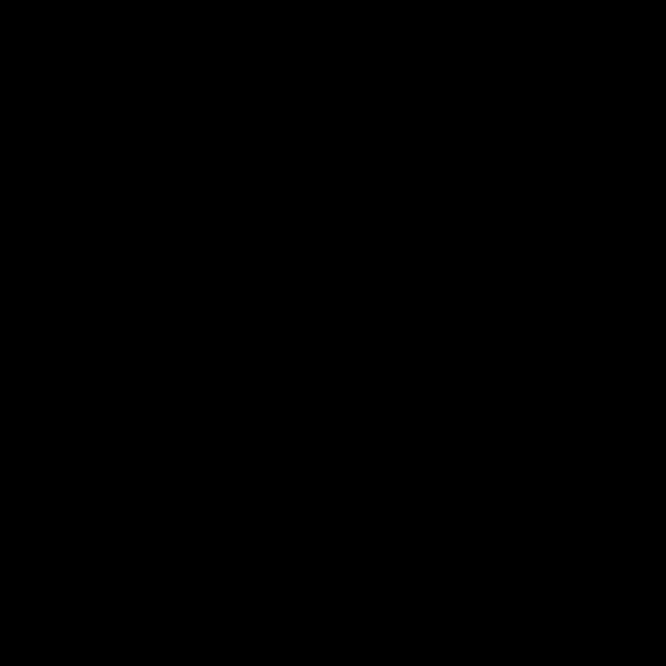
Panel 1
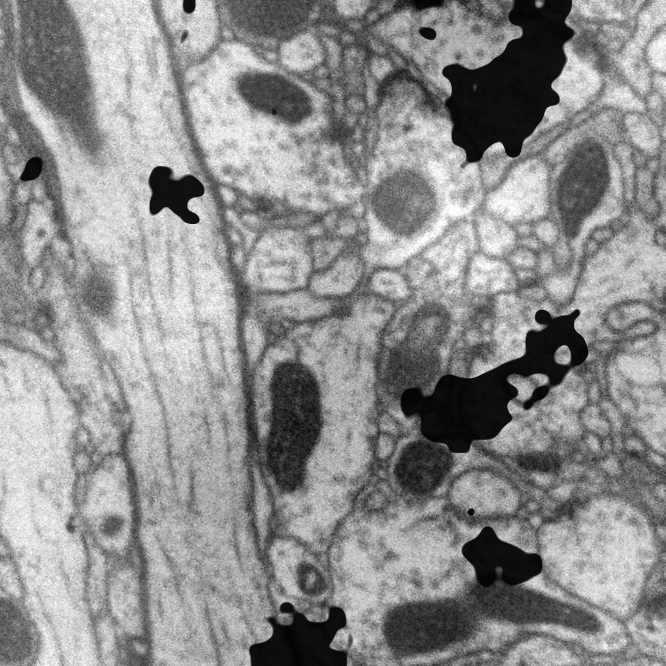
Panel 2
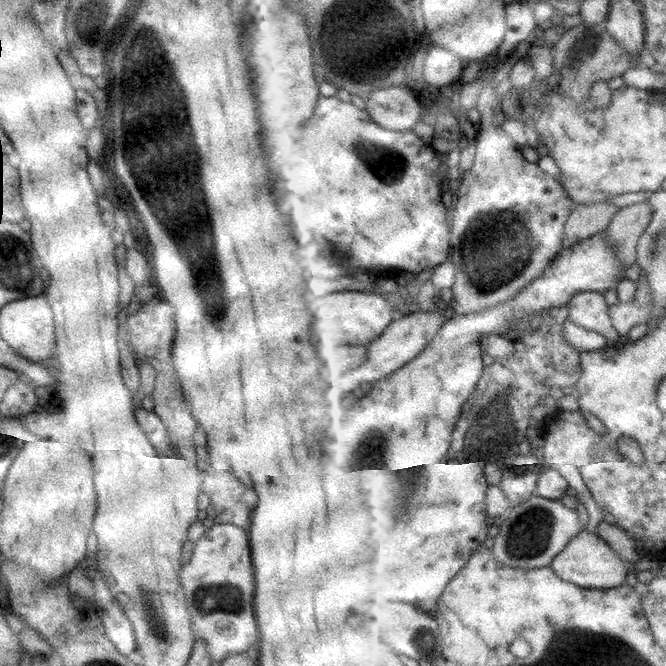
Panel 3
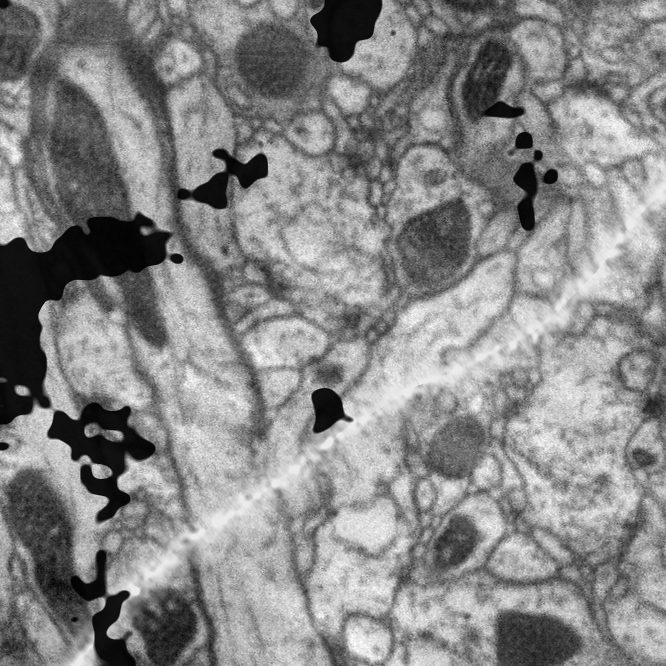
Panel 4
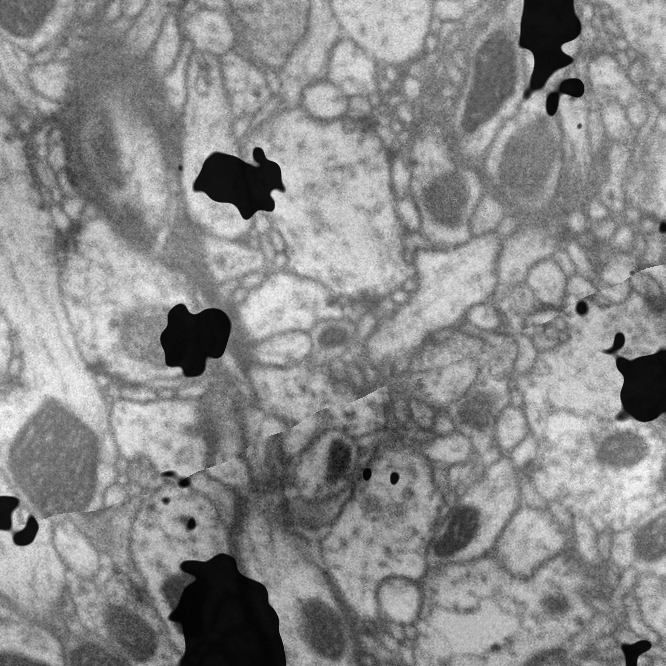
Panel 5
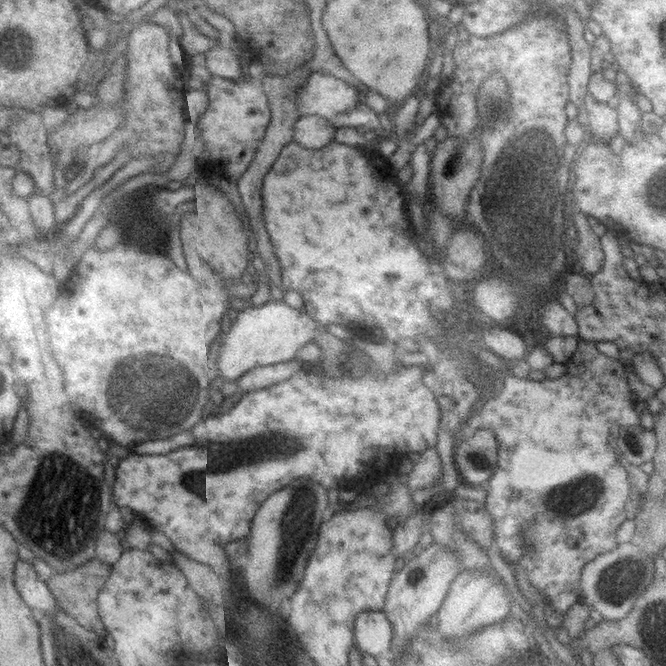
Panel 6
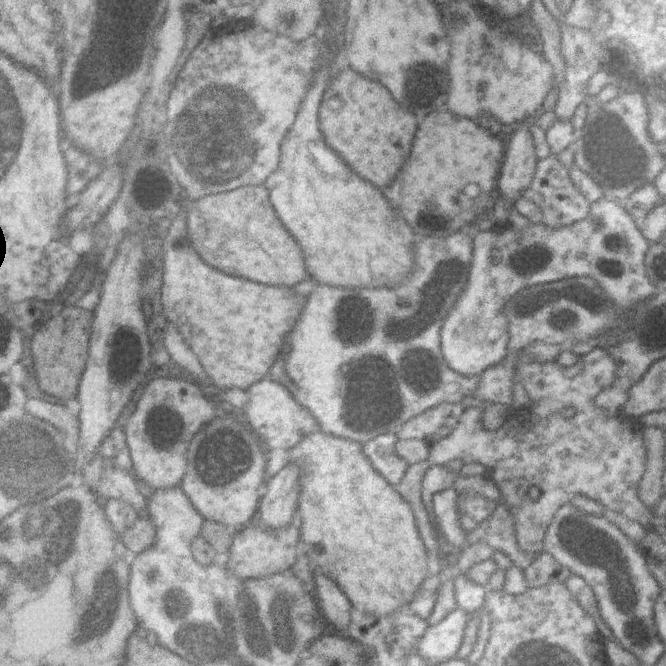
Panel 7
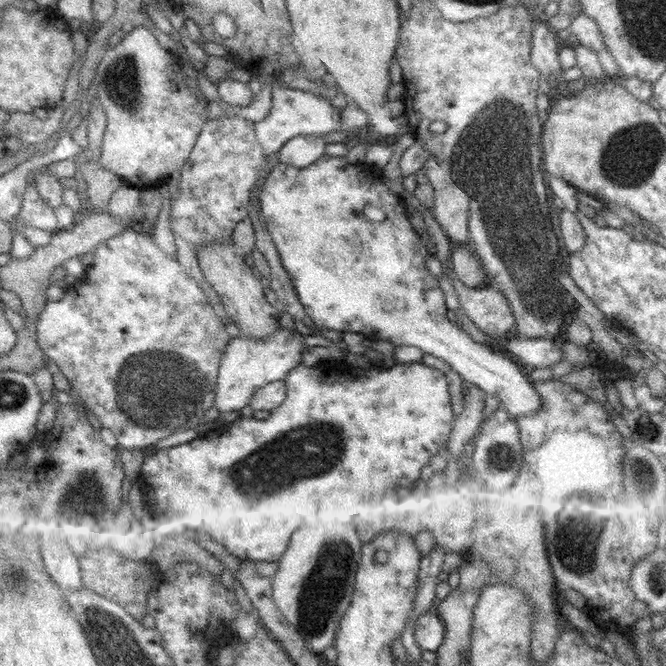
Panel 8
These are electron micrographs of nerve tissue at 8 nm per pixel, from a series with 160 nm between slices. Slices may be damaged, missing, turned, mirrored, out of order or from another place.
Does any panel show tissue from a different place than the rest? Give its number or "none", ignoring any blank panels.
7

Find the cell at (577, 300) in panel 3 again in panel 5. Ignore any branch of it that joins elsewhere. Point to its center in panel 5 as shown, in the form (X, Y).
(545, 279)

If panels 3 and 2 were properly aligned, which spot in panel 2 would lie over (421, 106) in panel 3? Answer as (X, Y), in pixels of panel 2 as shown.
(328, 55)

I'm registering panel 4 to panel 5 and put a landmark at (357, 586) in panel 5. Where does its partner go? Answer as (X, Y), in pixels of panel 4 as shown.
(333, 628)

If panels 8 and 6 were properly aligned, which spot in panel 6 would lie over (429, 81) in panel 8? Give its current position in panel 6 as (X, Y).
(463, 105)

